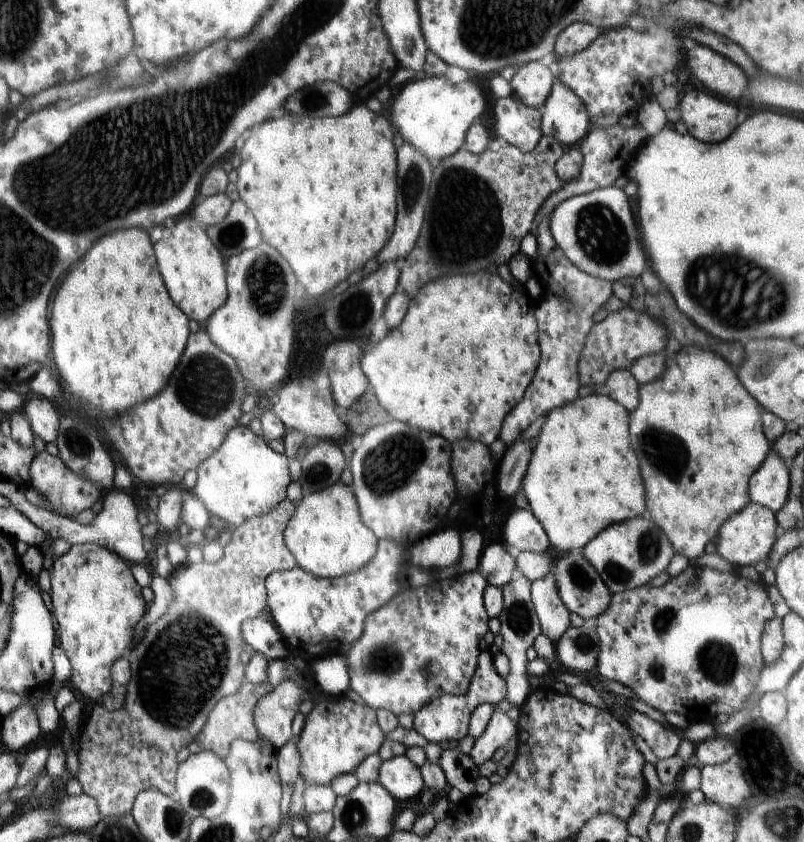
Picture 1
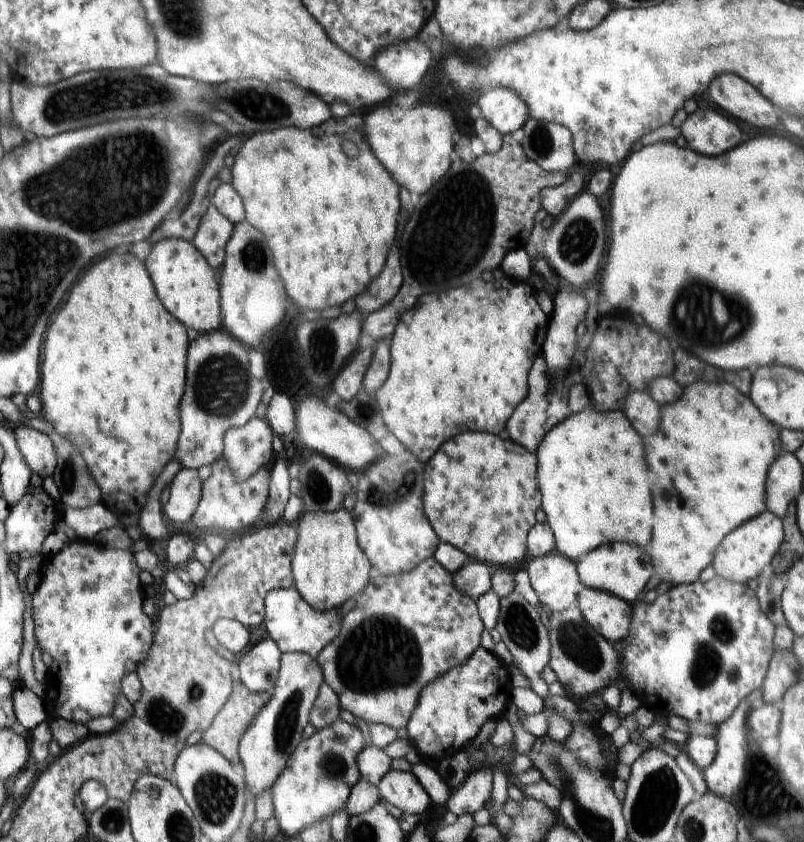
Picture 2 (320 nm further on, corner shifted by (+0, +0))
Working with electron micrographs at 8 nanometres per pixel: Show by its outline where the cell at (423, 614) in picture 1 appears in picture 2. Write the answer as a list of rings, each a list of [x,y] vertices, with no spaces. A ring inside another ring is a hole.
[[[434,557],[404,575],[378,574],[355,599],[356,607],[341,620],[339,635],[315,659],[323,668],[326,686],[334,689],[344,710],[368,724],[385,724],[394,730],[404,728],[423,688],[454,665],[465,663],[480,644],[485,626],[479,617],[478,601],[460,592],[453,574]]]

